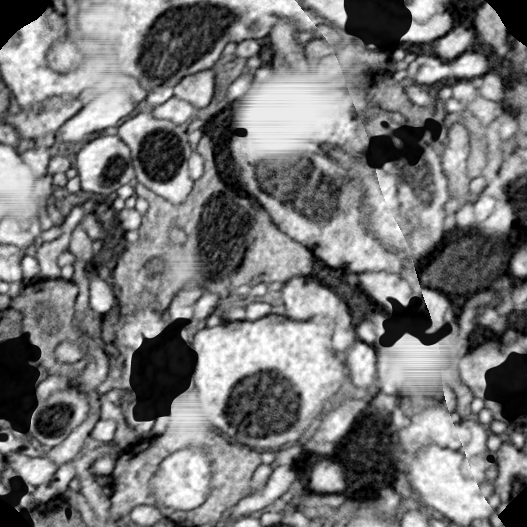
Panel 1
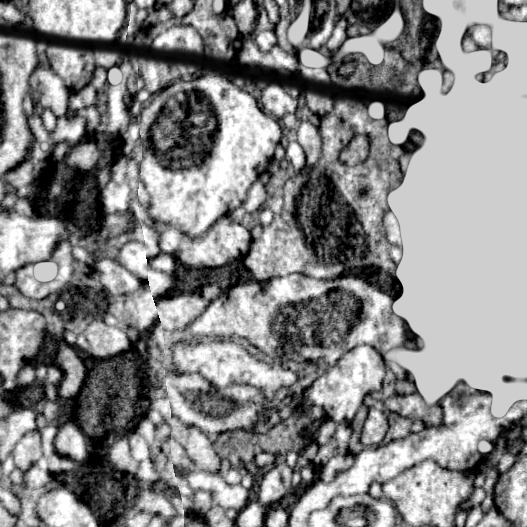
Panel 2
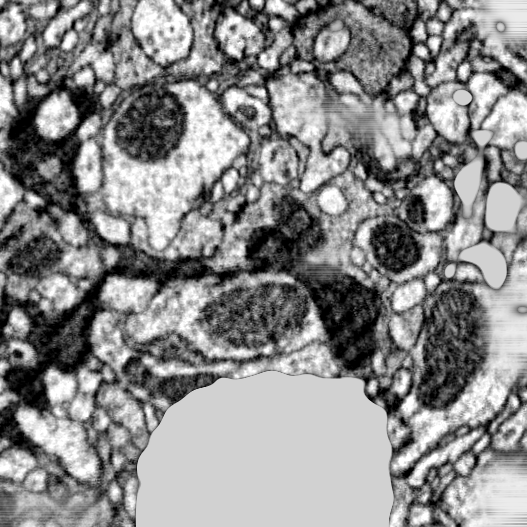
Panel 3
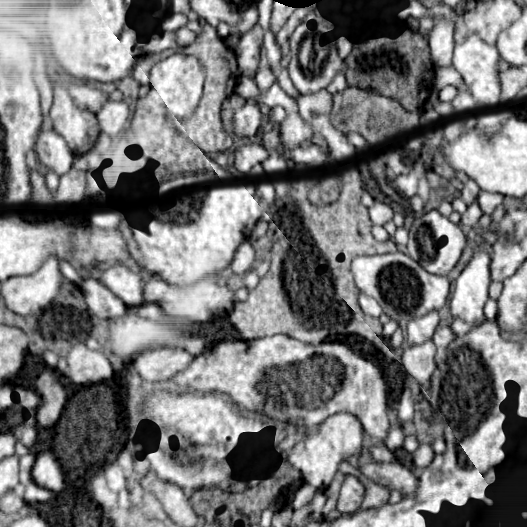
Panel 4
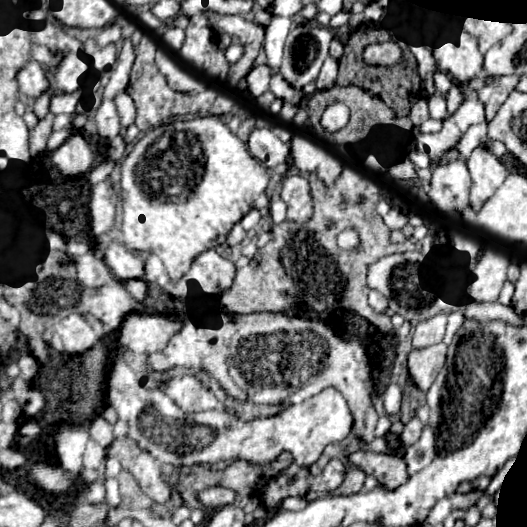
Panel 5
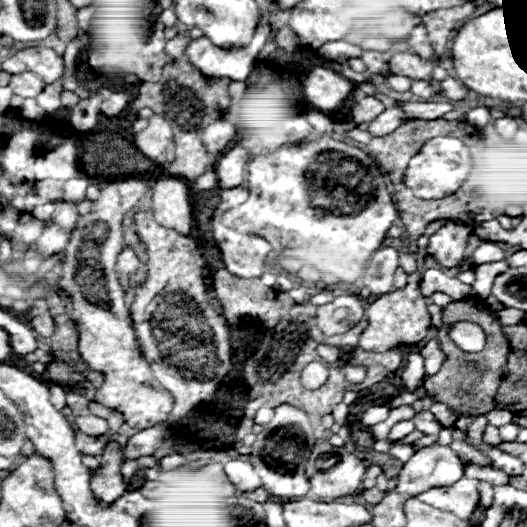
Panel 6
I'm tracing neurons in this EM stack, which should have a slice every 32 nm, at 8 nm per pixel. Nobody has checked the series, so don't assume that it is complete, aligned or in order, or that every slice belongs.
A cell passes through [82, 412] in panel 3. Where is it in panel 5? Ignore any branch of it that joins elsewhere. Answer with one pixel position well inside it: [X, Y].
[94, 456]

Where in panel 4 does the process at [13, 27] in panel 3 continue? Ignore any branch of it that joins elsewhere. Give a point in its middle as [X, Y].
[55, 155]

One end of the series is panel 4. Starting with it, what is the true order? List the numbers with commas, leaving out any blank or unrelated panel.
4, 2, 1, 5, 6, 3

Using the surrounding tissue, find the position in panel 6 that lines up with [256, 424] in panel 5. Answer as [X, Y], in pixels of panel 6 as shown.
[119, 337]

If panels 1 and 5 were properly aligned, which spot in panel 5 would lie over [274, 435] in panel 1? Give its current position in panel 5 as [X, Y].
[142, 152]

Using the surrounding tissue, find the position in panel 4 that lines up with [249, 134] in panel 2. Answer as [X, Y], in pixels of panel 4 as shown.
[238, 196]

